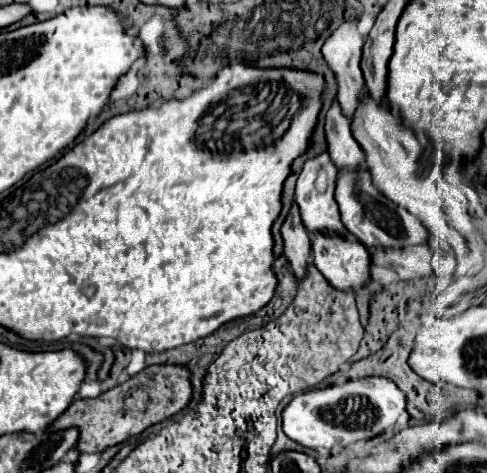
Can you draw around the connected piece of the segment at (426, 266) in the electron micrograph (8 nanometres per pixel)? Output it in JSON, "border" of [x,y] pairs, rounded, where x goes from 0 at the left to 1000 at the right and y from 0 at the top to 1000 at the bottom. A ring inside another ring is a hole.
{"border":[[[881,516],[848,520],[848,524],[823,524],[815,533],[766,533],[762,550],[766,558],[807,567],[823,592],[852,592],[885,584],[893,533]]]}

